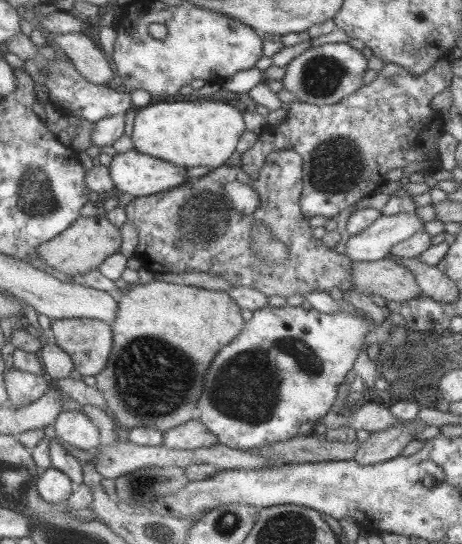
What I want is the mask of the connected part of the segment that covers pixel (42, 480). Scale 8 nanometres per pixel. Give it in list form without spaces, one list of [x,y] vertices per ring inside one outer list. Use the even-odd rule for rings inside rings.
[[[53,466],[41,472],[37,481],[38,490],[47,502],[64,504],[72,497],[76,486],[73,479]]]

